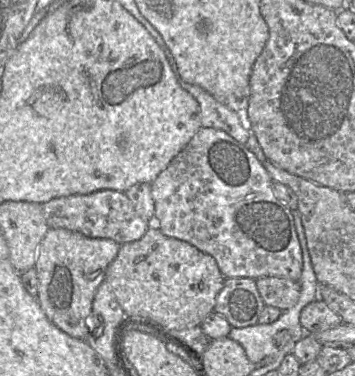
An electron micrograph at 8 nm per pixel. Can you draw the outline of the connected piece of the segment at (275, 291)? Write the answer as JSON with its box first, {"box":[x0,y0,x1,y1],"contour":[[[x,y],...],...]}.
{"box":[255,276,299,311],"contour":[[[277,276],[260,277],[255,281],[265,305],[285,311],[293,307],[299,299],[299,281]]]}

